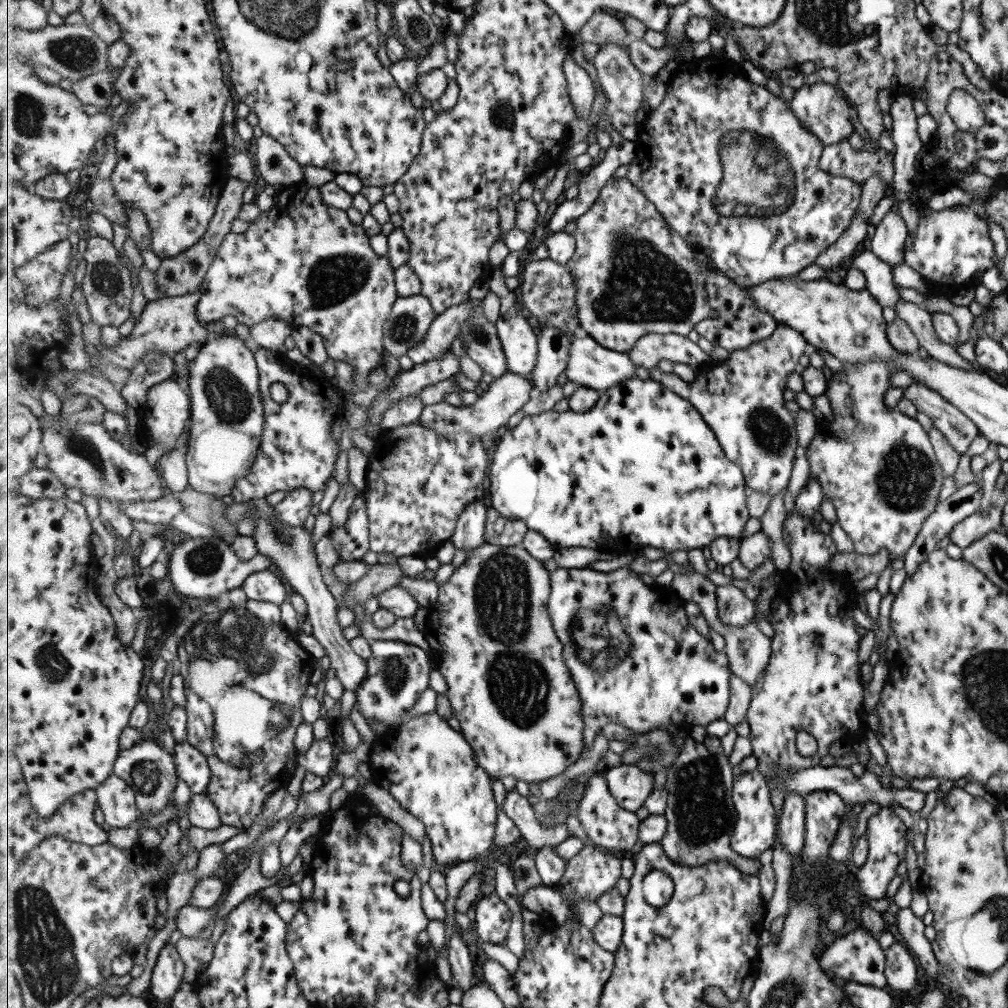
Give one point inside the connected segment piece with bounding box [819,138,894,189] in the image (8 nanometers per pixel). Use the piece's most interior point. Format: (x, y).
(838, 159)

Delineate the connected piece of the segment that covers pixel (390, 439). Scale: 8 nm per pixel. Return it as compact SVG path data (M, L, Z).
M420 419L409 424L402 424L399 428L387 427L385 429L384 433L382 433L381 442L386 449L386 454L379 456L379 458L375 458L377 466L373 464L371 470L368 470L367 474L369 489L365 497L367 514L370 520L370 550L376 553L384 552L393 558L402 558L405 556L430 558L431 556L436 556L444 542L449 541L454 535L460 514L467 510L468 506L471 505L473 501L480 501L487 495L489 486L488 477L492 462L487 453L487 449L485 450L483 442L479 439L480 437L481 436L471 436L468 432L460 432L458 436L453 436L453 434L450 434L450 436L440 436L432 427L425 426L424 422L420 422Z

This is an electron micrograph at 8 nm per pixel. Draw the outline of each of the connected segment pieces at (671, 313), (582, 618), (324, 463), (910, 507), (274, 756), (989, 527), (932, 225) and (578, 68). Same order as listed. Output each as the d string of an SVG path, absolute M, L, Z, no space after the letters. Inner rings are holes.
M613 176L601 189L599 199L578 220L575 232L577 252L566 266L571 269L577 285L576 307L581 327L609 350L629 352L646 335L677 334L689 336L697 324L712 314L707 280L697 261L692 244L669 226L656 204L648 200L631 180Z
M630 566L615 569L609 572L599 572L590 567L584 569L557 568L552 574L552 596L548 602L548 610L556 627L557 636L564 643L564 659L573 672L573 681L577 684L577 691L581 694L584 704L584 721L591 729L603 729L611 722L618 722L633 731L643 735L650 730L663 729L673 723L676 728L689 725L707 728L713 721L725 719L732 697L732 670L728 654L725 649L715 650L713 642L697 630L689 620L686 603L683 597L672 586L648 586L641 580L641 575Z
M259 346L259 351L255 354L260 367L260 393L264 401L267 424L264 426L262 445L256 458L256 465L249 472L248 477L237 482L236 489L231 494L232 498L236 502L249 502L251 499L260 499L279 490L284 490L288 494L292 490L303 487L313 492L323 491L325 482L329 482L329 478L335 475L339 445L333 440L333 422L341 419L343 391L336 388L331 378L309 375L307 367L297 365L295 361L287 358L285 352ZM277 385L283 387L286 392L286 401L281 404L275 402L273 396L273 387Z
M890 360L888 362L858 362L858 364L849 364L843 362L846 368L846 373L833 373L833 377L827 380L824 394L829 399L830 407L833 411L833 421L825 423L825 426L817 422L816 431L810 440L810 444L805 449L807 455L807 463L809 466L809 477L813 477L820 485L824 493L825 500L829 501L836 512L836 522L846 532L847 536L851 538L854 552L860 555L872 555L879 550L887 550L888 558L893 560L896 556L903 556L905 551L913 544L917 532L921 528L923 521L933 512L937 502L937 494L943 484L943 473L941 473L941 465L937 463L934 450L930 445L928 433L923 432L921 425L914 419L909 418L908 415L901 414L901 411L894 407L884 405L884 394L889 388L889 376L896 371L899 371Z
M225 608L222 616L217 612L214 613L215 618L218 619L215 624L209 624L207 620L199 623L191 628L191 630L184 636L185 648L179 650L181 654L181 662L183 662L183 672L187 672L189 666L189 678L185 683L189 684L190 690L187 690L187 708L188 713L188 732L187 743L200 748L206 755L208 755L208 763L212 767L212 782L208 786L207 793L212 798L213 803L219 810L221 821L223 824L247 828L254 823L257 817L263 812L264 805L269 801L271 795L279 789L286 788L287 784L291 782L291 776L298 764L299 752L295 747L294 741L297 730L302 724L303 717L301 715L301 704L303 698L307 696L307 686L311 685L311 677L315 673L317 658L314 657L301 643L298 642L299 632L297 630L289 630L283 627L282 624L273 625L266 628L263 622L246 608L243 611L237 609L230 610Z
M990 506L982 512L975 511L952 526L949 532L950 542L959 548L965 548L970 542L981 538L1000 526L1002 508Z
M954 205L952 208L931 211L920 210L918 224L913 233L906 232L903 242L903 264L937 284L970 285L980 275L997 263L993 242L989 239L985 220L973 213L970 206Z
M570 54L564 62L566 77L568 78L568 89L572 101L576 105L576 113L579 119L589 120L595 104L595 94L597 94L596 83L592 75L572 57Z

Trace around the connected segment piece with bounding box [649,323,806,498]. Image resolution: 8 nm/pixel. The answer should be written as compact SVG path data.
M779 323L767 339L760 340L749 348L730 352L725 361L698 372L693 382L687 382L675 372L662 372L659 367L649 370L649 378L664 383L683 398L689 399L689 402L701 411L709 426L716 431L720 445L724 447L728 457L744 471L749 490L762 492L769 498L773 498L781 488L786 488L787 478L791 472L791 462L793 462L793 452L797 448L795 424L791 414L785 408L783 388L786 388L787 376L794 371L793 368L797 366L799 356L803 356L805 341L800 332Z

